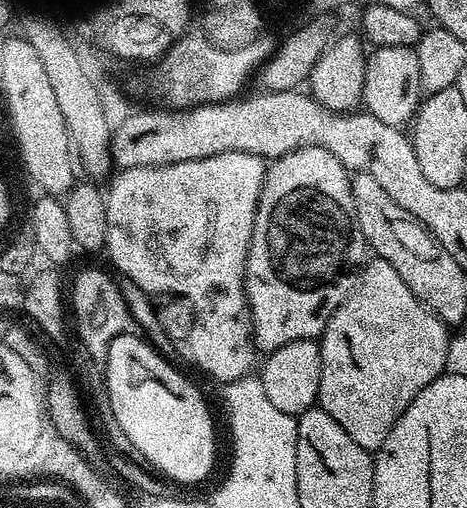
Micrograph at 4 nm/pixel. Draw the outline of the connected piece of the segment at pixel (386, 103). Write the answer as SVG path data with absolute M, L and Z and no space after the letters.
M377 47L367 55L367 69L363 82L362 106L366 114L385 121L385 125L402 128L403 123L410 124L415 119L425 92L421 85L421 65L417 65L417 53L409 47Z

